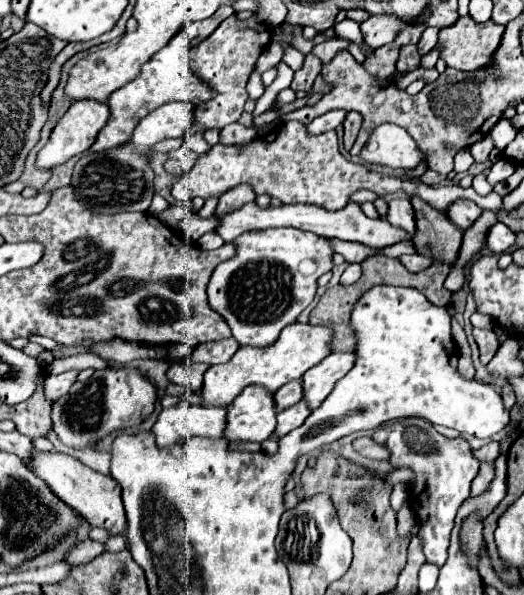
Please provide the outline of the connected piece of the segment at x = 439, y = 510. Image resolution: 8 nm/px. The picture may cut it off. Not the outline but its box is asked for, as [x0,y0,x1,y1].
[373,418,479,566]

